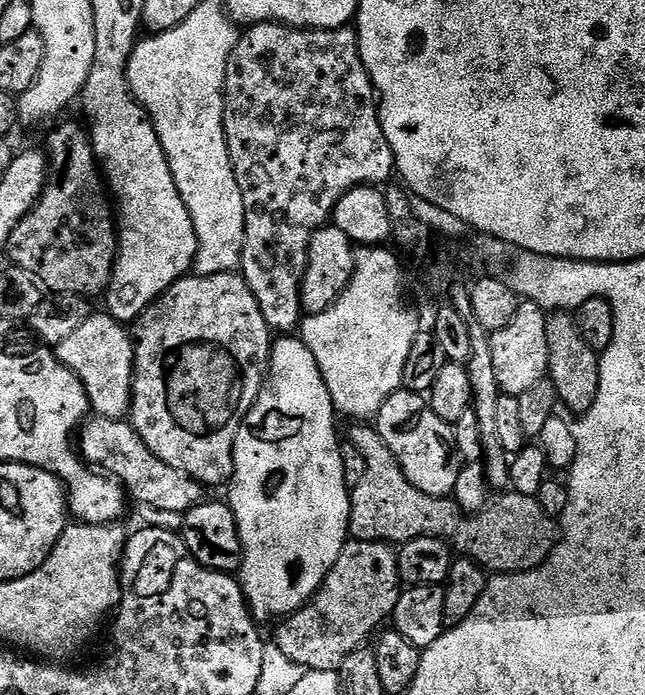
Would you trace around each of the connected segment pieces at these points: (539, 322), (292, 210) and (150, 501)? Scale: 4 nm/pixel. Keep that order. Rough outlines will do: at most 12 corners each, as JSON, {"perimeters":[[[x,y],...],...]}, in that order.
{"perimeters":[[[521,303],[490,355],[501,392],[548,376],[545,309]],[[356,29],[226,66],[240,268],[292,334],[315,229],[393,175]],[[89,415],[78,452],[141,505],[183,514],[205,485],[127,419]]]}

